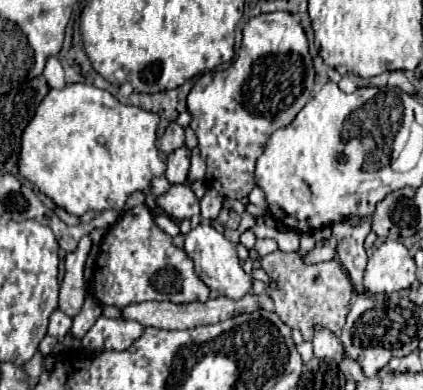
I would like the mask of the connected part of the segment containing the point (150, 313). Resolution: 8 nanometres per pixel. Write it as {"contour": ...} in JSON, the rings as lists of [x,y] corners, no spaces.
{"contour":[[[246,295],[238,301],[228,299],[228,297],[216,297],[216,299],[208,299],[206,303],[184,303],[184,305],[176,305],[176,303],[168,303],[168,301],[160,301],[160,303],[130,303],[128,307],[120,309],[122,319],[134,319],[138,323],[142,323],[144,327],[158,327],[158,329],[190,329],[190,327],[200,327],[200,325],[210,325],[210,323],[218,323],[224,321],[228,317],[232,317],[236,311],[238,313],[252,313],[256,311],[256,295]]]}

